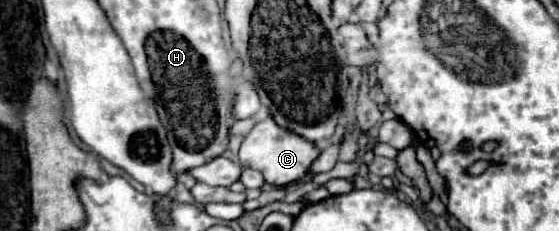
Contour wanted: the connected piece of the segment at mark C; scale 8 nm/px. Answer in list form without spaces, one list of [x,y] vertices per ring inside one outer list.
[[[266,117],[264,121],[256,123],[254,129],[246,135],[246,139],[240,145],[238,157],[240,157],[242,167],[252,167],[264,175],[266,183],[282,187],[282,185],[302,179],[308,173],[310,163],[318,157],[318,149],[306,139],[278,127],[272,117]]]

